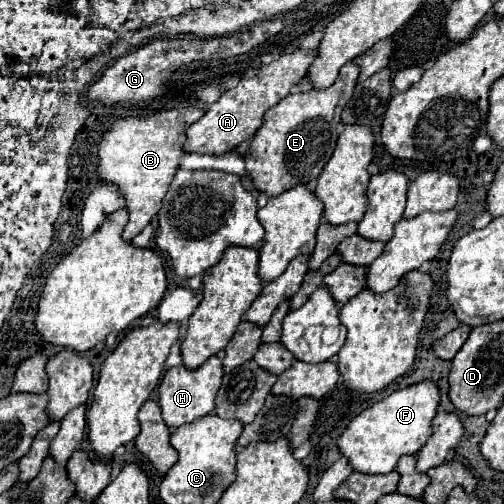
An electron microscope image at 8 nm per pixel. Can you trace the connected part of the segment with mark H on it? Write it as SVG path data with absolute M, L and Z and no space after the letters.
M211 356L205 364L201 364L195 370L183 364L169 368L159 386L159 404L161 404L161 414L165 424L169 424L169 428L179 428L205 414L211 414L215 408L215 398L217 398L221 380L223 380L223 362L219 356Z

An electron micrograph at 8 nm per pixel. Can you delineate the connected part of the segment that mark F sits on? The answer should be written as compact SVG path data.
M423 380L419 384L401 388L377 402L375 406L363 410L353 424L341 434L339 450L349 458L357 472L367 474L387 474L397 466L397 460L405 454L417 454L421 446L429 440L433 428L433 418L441 402L439 386L433 380Z

